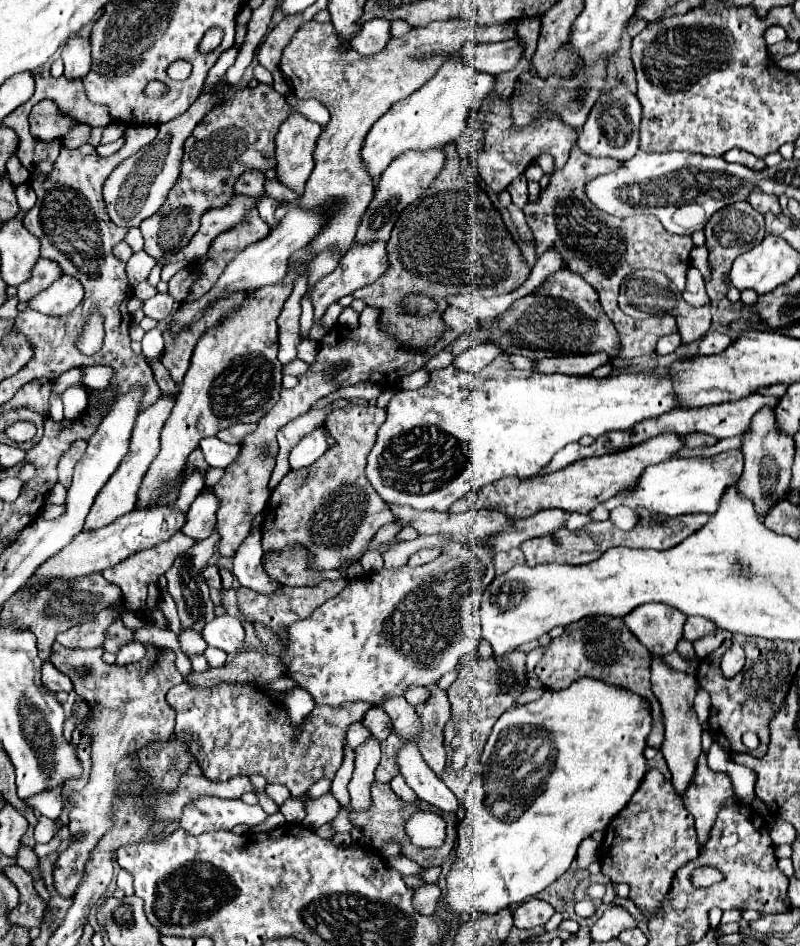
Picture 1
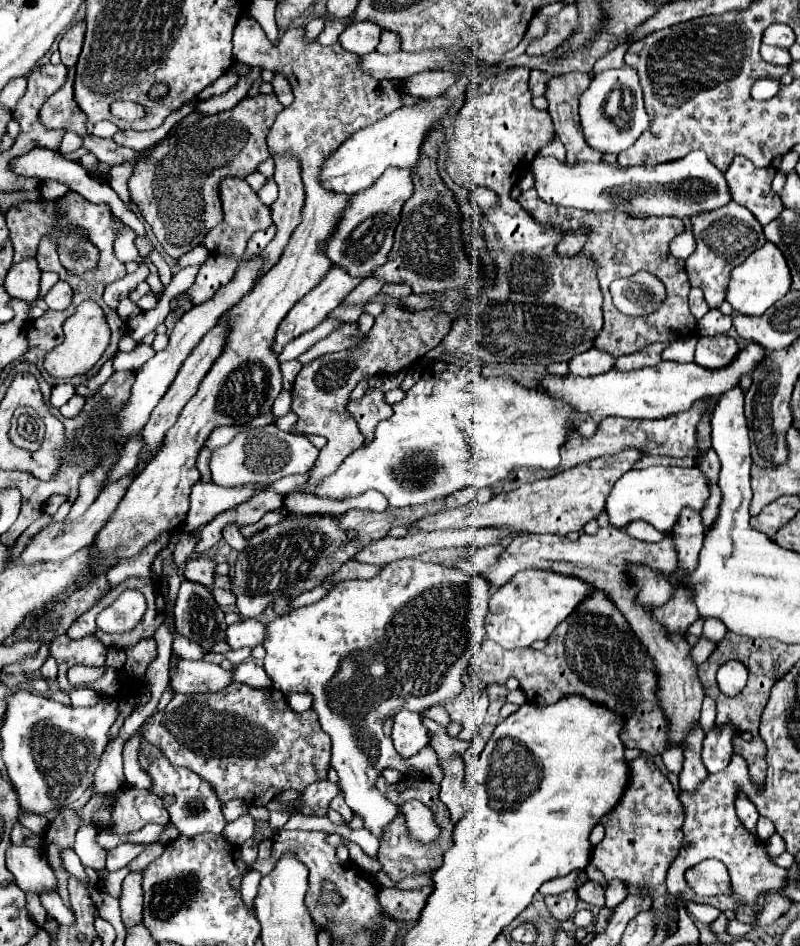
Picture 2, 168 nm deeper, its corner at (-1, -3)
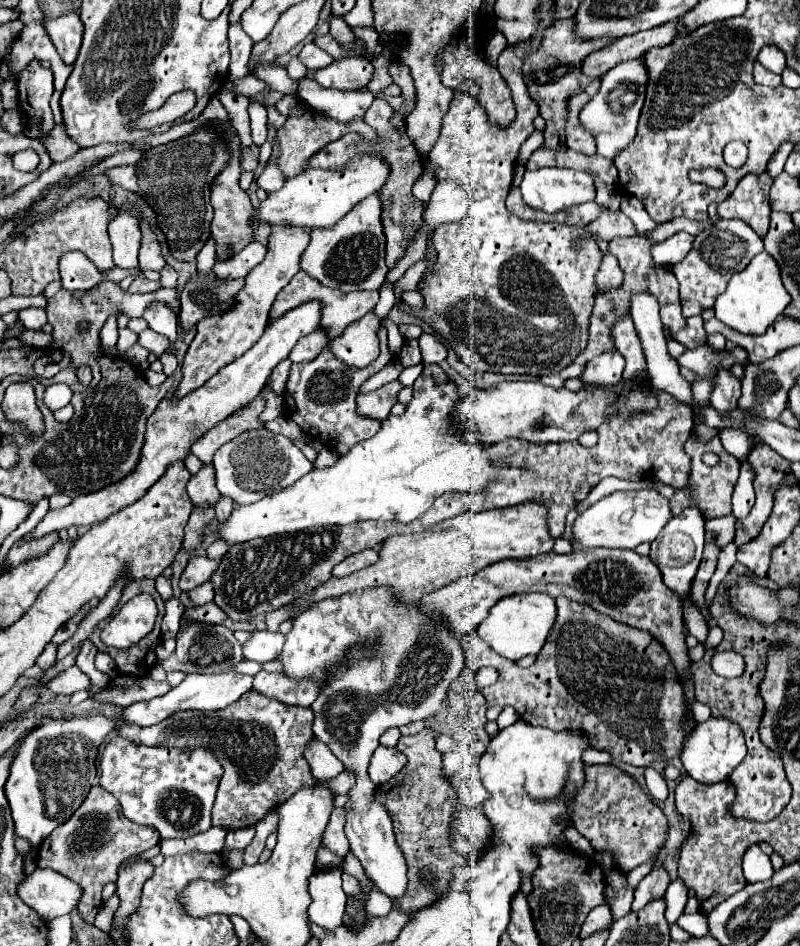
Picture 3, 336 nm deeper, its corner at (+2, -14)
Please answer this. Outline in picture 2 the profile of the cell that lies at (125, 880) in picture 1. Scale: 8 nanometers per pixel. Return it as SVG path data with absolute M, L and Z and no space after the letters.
M160 843L151 844L136 859L131 861L128 867L130 867L131 871L143 870L148 864L160 857L164 850L164 846Z

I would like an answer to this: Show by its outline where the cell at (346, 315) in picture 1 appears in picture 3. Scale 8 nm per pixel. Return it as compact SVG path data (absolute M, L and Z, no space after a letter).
M383 283L379 289L379 301L374 308L374 312L380 318L385 318L396 303L393 284Z

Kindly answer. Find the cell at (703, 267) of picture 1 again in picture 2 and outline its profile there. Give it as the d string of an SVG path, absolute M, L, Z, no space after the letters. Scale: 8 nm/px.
M686 227L684 233L680 233L680 237L674 237L672 239L672 245L670 245L670 253L676 257L676 253L684 253L686 257L690 253L694 253L696 249L696 243L694 243L694 237L692 237L692 231Z

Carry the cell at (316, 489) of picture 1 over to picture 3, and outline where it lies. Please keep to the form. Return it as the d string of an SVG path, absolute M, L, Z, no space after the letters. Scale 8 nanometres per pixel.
M399 380L389 382L381 388L377 388L371 394L359 394L357 396L357 414L363 418L373 420L385 420L389 416L391 406L397 402L397 394L403 388Z

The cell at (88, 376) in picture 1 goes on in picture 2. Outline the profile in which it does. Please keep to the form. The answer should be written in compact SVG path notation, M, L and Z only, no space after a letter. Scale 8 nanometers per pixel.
M140 345L130 353L116 353L114 371L138 371L154 355L156 351L150 345Z

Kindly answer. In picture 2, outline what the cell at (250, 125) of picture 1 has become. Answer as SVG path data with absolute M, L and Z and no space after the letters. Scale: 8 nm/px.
M74 69L68 71L70 79L66 79L62 89L42 105L40 121L50 129L66 129L82 135L84 149L94 153L98 161L110 167L122 165L126 161L136 161L134 173L128 179L130 197L140 207L146 221L152 225L152 231L164 251L174 259L198 247L206 233L222 221L222 205L218 197L220 181L224 177L244 179L248 173L256 171L258 163L270 157L266 135L276 115L284 109L274 93L246 97L228 111L204 117L194 125L182 127L172 137L158 141L148 153L140 155L140 151L120 147L112 139L100 139L86 133L86 117L74 101Z

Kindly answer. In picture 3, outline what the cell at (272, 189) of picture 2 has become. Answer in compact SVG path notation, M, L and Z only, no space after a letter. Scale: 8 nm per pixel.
M273 142L273 154L271 154L273 158L271 158L271 164L263 170L263 174L257 178L257 184L259 184L259 188L263 188L265 192L277 192L283 184L285 184L285 180L283 180L283 176L281 176L281 172L273 166L273 160L277 158L277 142Z

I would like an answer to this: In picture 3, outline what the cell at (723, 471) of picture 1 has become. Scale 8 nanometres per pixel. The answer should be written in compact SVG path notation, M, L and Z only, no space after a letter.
M637 490L637 492L613 492L581 512L573 524L575 550L583 548L635 548L641 542L653 542L663 526L673 518L669 498L661 496L657 490Z

